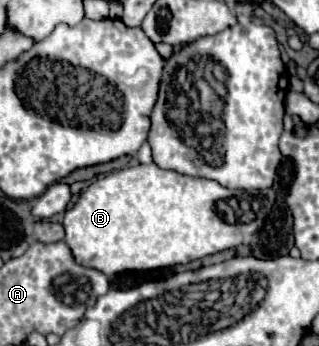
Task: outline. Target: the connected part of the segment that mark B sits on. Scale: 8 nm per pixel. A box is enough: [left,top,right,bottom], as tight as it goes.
[63,164,275,276]

